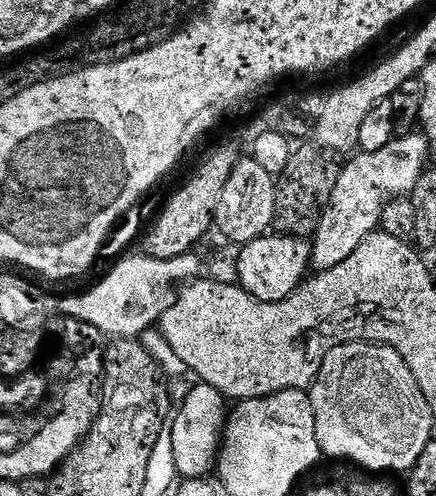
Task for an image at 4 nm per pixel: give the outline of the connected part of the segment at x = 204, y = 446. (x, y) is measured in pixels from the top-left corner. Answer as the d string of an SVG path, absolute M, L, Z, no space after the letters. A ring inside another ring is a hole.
M197 384L197 387L181 402L181 407L176 407L171 418L171 446L175 448L175 466L182 479L204 478L214 473L217 464L217 455L221 453L221 435L227 421L227 399L220 394L214 386Z

